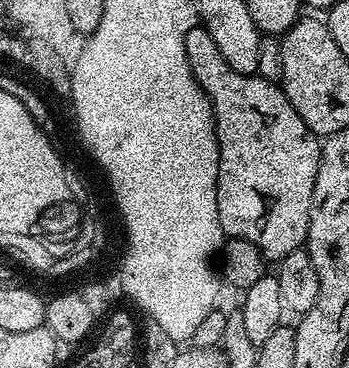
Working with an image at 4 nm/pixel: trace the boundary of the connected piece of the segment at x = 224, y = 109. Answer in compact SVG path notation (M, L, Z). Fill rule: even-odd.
M195 27L184 35L184 55L188 55L188 67L192 67L196 83L200 83L210 98L210 108L214 110L214 134L218 136L216 211L223 234L227 238L239 237L252 243L267 262L277 263L284 255L306 244L322 141L307 127L304 119L300 119L281 84L265 81L257 75L249 77L232 71L228 63L224 63L224 55L220 55L206 29Z

